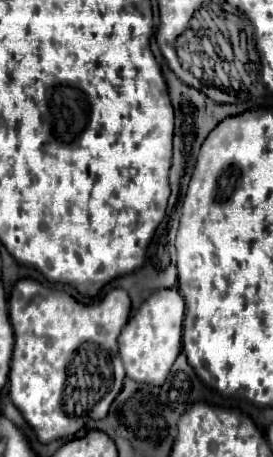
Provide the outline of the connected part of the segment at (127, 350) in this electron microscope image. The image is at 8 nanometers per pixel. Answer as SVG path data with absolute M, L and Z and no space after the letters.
M159 289L147 301L143 301L143 305L127 321L127 325L119 335L119 355L123 359L127 377L149 385L165 383L171 365L181 353L183 315L185 315L185 301L177 289Z

